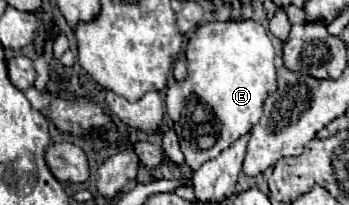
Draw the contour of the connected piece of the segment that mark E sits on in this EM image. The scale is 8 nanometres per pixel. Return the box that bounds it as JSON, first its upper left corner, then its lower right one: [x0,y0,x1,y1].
[166,21,276,169]

